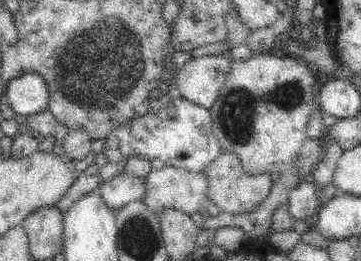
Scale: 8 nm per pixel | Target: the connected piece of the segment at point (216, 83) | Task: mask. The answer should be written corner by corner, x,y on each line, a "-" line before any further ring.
222,54
189,59
175,74
173,92
210,110
224,86
230,63

